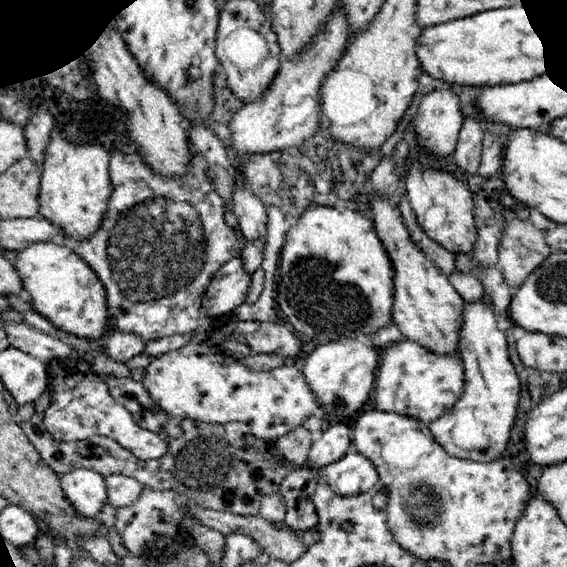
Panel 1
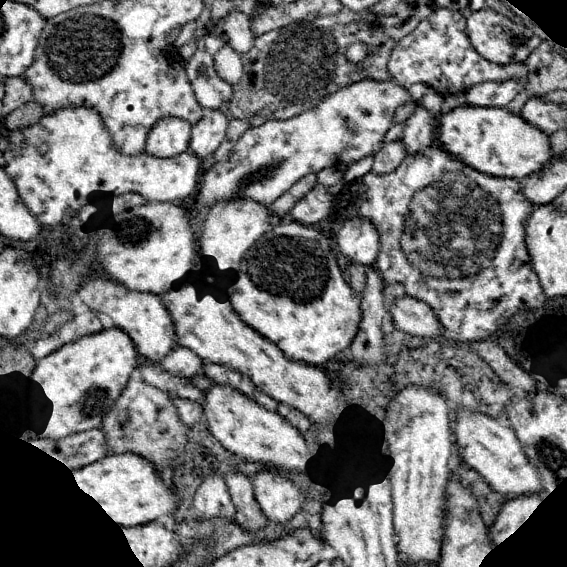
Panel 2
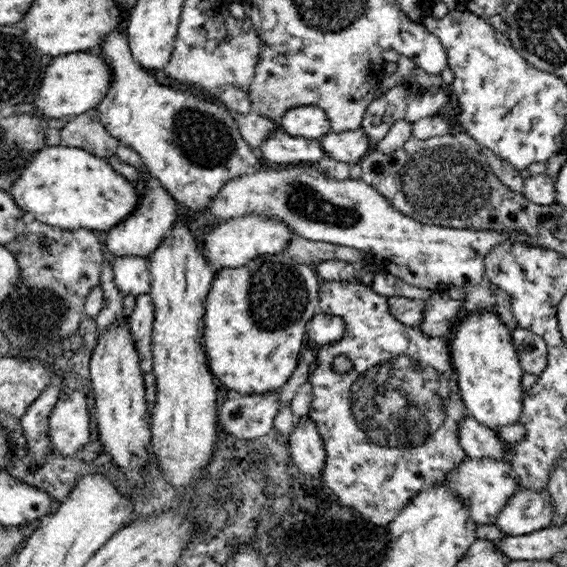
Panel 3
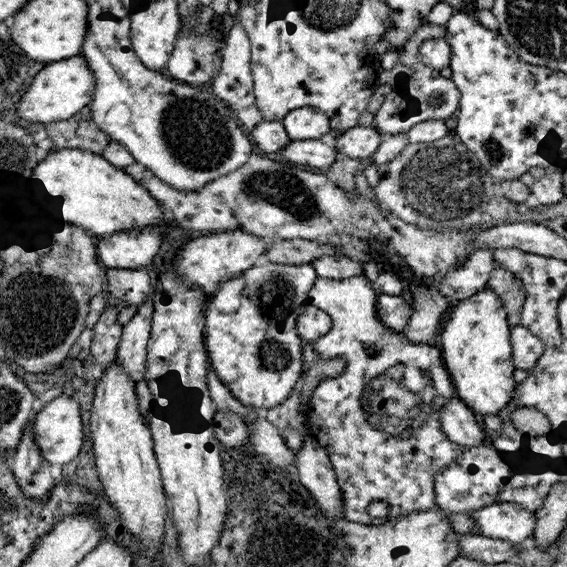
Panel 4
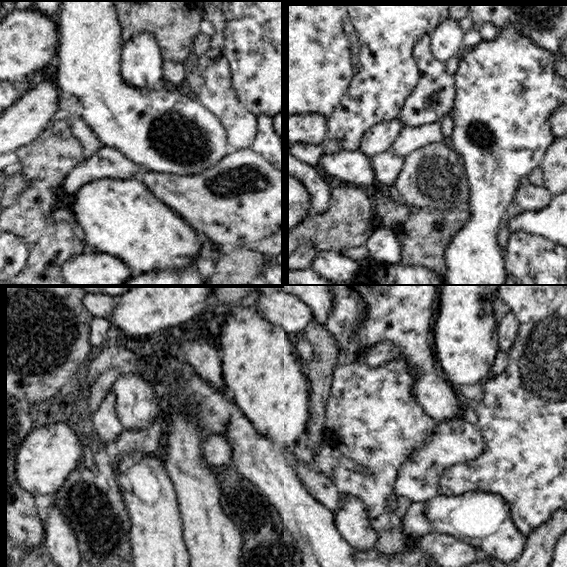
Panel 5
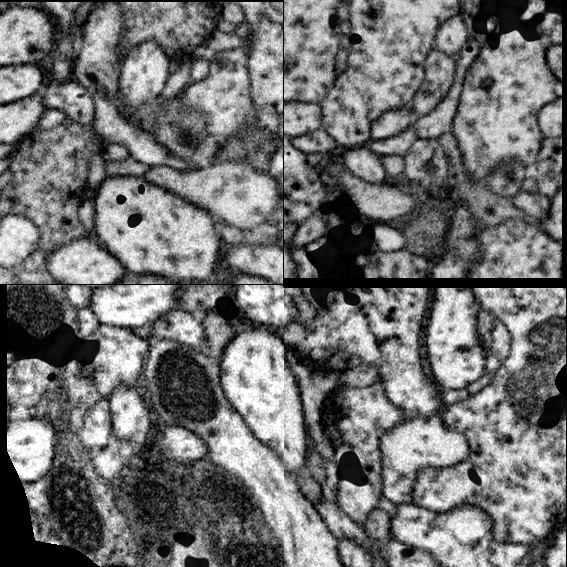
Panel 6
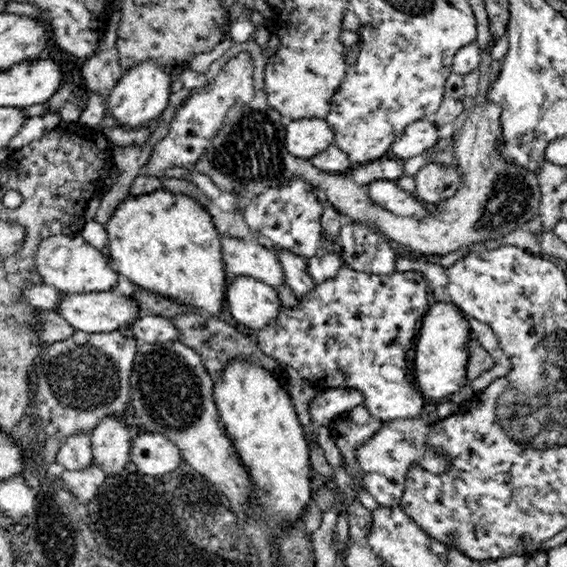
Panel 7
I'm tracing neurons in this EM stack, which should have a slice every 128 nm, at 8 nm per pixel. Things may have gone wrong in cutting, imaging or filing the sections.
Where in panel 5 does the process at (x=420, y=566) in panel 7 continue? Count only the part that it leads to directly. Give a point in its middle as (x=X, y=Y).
(x=483, y=520)

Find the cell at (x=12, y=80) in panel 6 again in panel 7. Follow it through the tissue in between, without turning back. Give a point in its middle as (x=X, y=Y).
(x=32, y=82)

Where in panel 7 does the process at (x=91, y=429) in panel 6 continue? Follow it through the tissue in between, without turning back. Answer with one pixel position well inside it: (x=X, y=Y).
(x=77, y=454)

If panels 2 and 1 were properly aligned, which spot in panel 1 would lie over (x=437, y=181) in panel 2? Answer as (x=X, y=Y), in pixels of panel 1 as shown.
(x=148, y=293)

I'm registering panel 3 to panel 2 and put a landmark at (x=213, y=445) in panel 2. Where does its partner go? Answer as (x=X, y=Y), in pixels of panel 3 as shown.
(x=85, y=333)

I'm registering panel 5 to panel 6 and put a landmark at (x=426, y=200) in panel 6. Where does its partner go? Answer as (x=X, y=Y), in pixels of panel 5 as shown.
(x=432, y=205)

